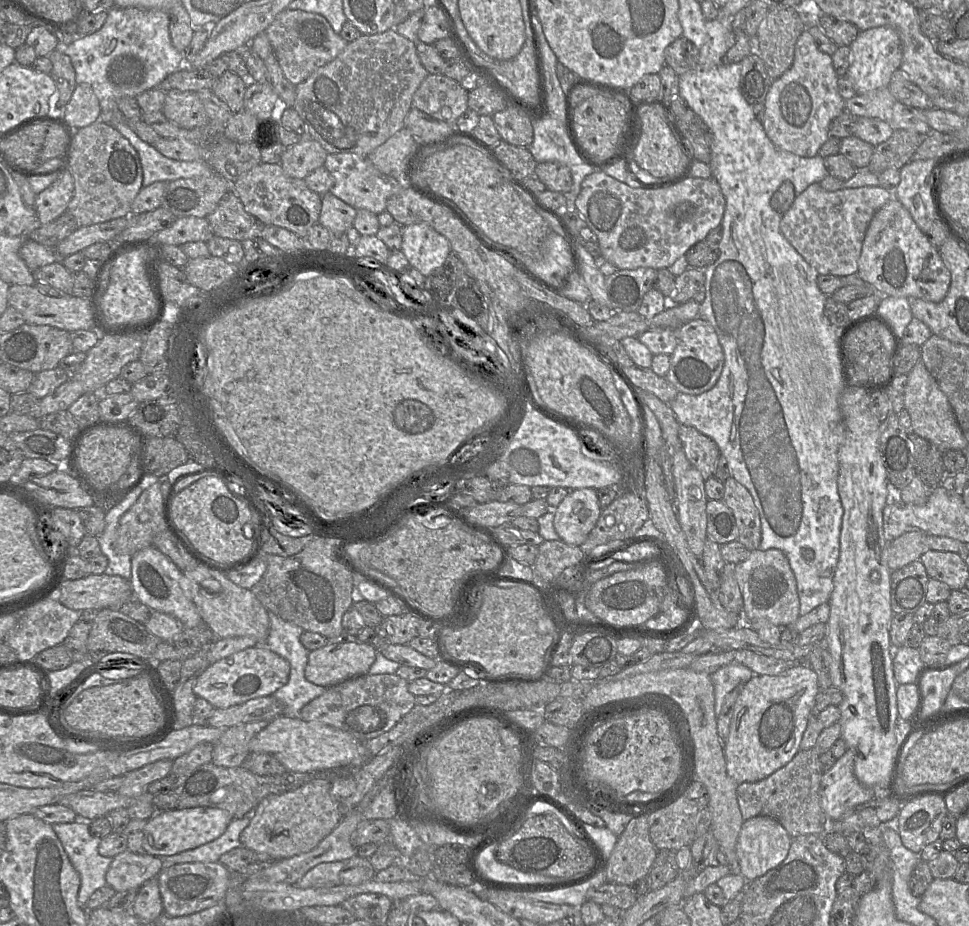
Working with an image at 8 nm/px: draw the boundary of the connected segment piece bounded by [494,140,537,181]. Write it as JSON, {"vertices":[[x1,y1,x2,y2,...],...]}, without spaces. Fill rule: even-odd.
{"vertices":[[501,140,494,149,503,165,518,181,535,173,537,162,527,147,515,146]]}

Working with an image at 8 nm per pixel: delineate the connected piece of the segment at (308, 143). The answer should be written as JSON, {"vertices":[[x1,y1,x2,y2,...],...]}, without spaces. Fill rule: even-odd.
{"vertices":[[309,136,297,144,286,147,281,155,280,165,290,177,304,179,316,168,323,166,328,152]]}

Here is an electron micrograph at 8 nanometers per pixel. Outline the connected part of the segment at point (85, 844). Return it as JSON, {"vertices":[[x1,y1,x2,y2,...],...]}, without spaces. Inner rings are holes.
{"vertices":[[78,819,71,823,52,824,70,862,80,875,78,903,86,906,90,896,106,885,105,875,112,858,100,855,101,838,94,836,87,821]]}

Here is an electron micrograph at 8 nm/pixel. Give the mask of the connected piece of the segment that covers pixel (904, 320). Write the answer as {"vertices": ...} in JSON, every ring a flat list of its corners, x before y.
{"vertices":[[881,296,878,308,870,314,882,321,896,338,903,336,906,327,913,319,906,297]]}

